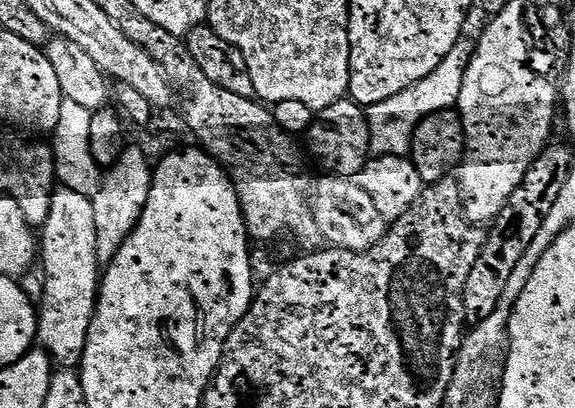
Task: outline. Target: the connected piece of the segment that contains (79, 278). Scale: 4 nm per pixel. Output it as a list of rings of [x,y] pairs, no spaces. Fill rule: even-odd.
[[[58,186],[51,197],[51,211],[39,231],[39,263],[45,266],[45,296],[39,299],[39,343],[54,364],[76,368],[87,345],[87,329],[97,304],[102,272],[95,249],[95,209],[88,195]]]

